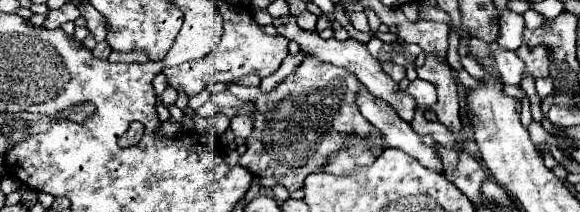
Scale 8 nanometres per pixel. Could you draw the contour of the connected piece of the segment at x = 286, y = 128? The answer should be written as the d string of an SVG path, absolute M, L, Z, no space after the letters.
M307 56L297 70L287 76L281 84L277 84L277 88L273 88L271 92L261 92L259 86L249 88L249 86L229 86L229 90L241 98L241 100L253 100L257 110L253 112L253 132L247 138L247 152L241 156L239 164L249 168L251 174L255 178L265 178L265 176L273 176L279 184L283 184L289 192L299 190L303 186L303 180L313 174L313 172L323 172L327 166L327 158L335 152L339 152L341 148L347 148L353 142L353 138L363 140L363 142L377 142L383 150L389 148L383 142L383 134L379 134L379 130L375 130L375 126L371 126L371 122L367 122L357 106L357 94L361 90L361 82L355 78L355 74L351 74L345 68L327 64L315 56Z

